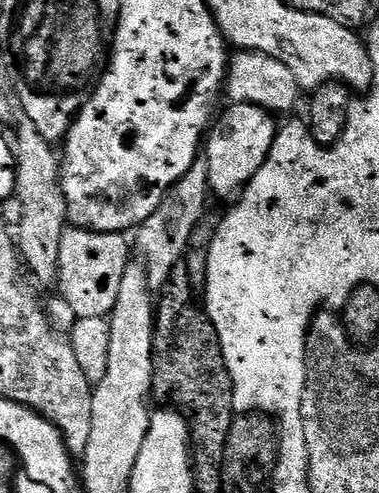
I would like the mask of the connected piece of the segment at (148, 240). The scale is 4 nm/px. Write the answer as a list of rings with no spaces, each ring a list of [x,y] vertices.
[[[200,157],[192,165],[192,169],[188,169],[188,173],[184,173],[184,177],[166,194],[160,209],[156,209],[156,213],[152,213],[152,217],[148,217],[148,221],[137,228],[136,251],[137,254],[138,251],[142,254],[140,262],[148,273],[151,288],[160,289],[165,285],[175,267],[183,262],[190,245],[192,229],[196,229],[198,222],[207,215],[206,202],[211,202],[211,199],[208,161],[205,157]]]

